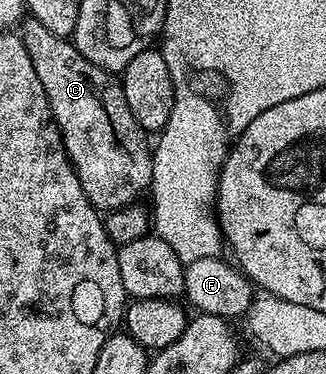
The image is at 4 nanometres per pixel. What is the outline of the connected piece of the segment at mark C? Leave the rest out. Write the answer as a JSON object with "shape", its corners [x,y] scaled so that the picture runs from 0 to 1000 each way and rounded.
{"shape":[[[83,45],[67,53],[67,72],[64,102],[77,142],[89,142],[89,163],[101,163],[101,184],[126,217],[126,238],[138,238],[156,310],[187,356],[193,393],[236,463],[236,484],[248,484],[248,505],[261,505],[261,527],[273,527],[279,545],[316,570],[417,540],[429,529],[426,519],[436,511],[442,519],[463,497],[469,393],[457,380],[454,353],[420,334],[408,302],[396,302],[396,270],[383,270],[374,219],[344,193],[285,174],[285,163],[261,155],[215,102],[150,88],[150,78],[126,67],[126,56]]]}

